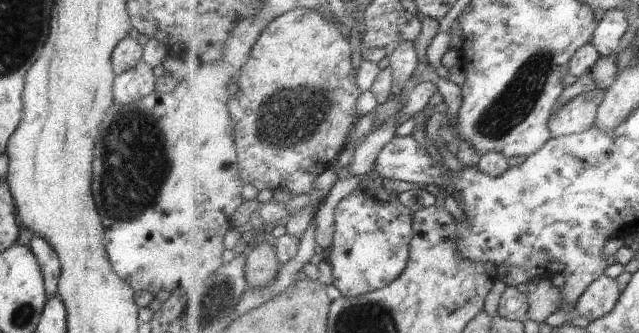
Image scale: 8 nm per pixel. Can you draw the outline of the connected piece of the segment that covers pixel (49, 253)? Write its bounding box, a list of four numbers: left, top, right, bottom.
[28,234,60,297]

